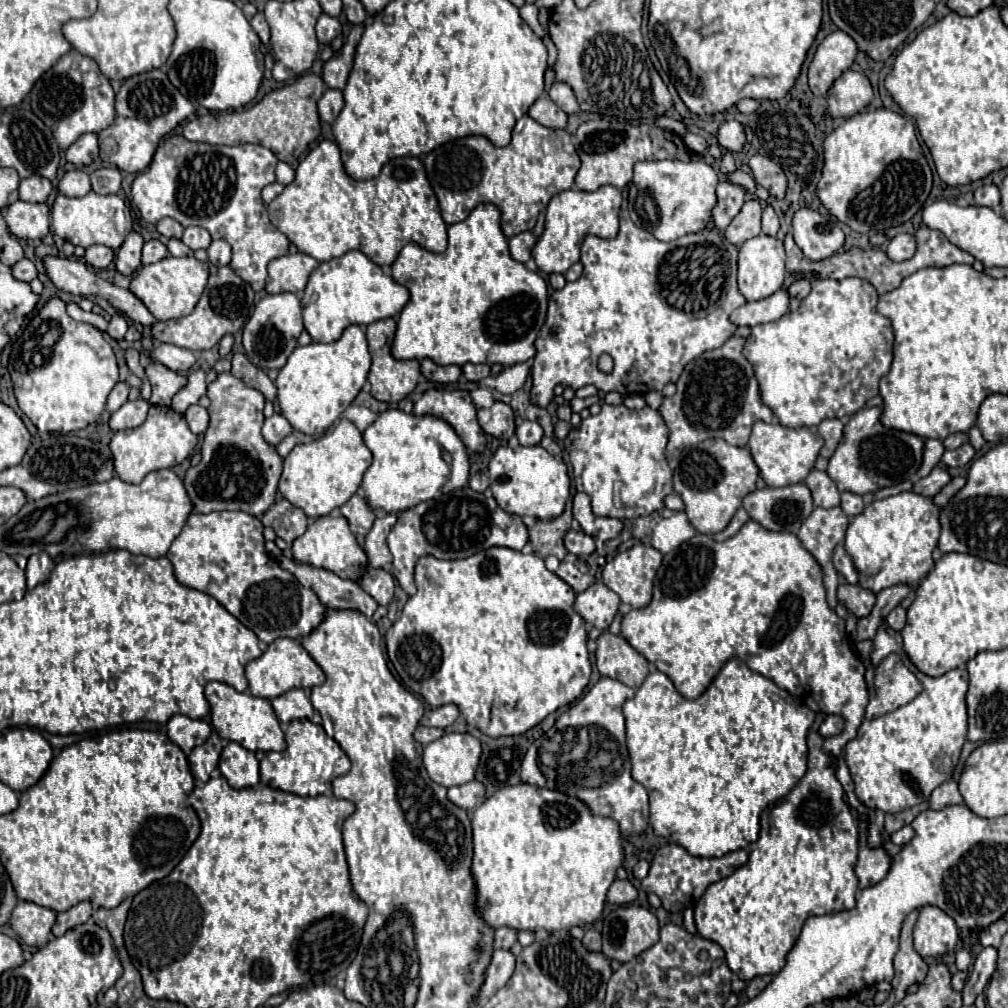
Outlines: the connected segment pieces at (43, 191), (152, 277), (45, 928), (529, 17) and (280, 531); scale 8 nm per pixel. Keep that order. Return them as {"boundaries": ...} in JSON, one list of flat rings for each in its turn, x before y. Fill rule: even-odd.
{"boundaries":[[[30,176,20,182,18,194,26,202,46,202,52,192,52,182,42,176]],[[168,256,162,262,142,266,130,284,130,290,146,304,146,308,158,318,158,320,174,320,190,314,194,310,198,298,202,296,202,290,208,282,208,264,196,260,194,256,182,256,174,258]],[[20,900,12,912,10,926,28,946,42,948,48,942,48,934,56,922,56,912,34,902]],[[524,4,522,8,520,8,520,16,528,22,528,26,540,36,540,38,550,38,550,34,548,34,548,30,538,22,538,6,534,6,534,4]],[[280,500,274,502,274,506,270,506,270,510,262,516,262,524,270,526,276,532,276,536,280,536,286,544,292,544,298,536,306,532,308,518,292,502]]]}

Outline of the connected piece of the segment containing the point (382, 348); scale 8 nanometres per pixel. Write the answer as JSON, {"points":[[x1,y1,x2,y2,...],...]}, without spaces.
{"points":[[394,318,378,320,378,322,374,322,374,324,370,324,366,328,370,354,372,354,372,368,370,368,368,380,372,384,372,396,376,400,382,400,382,402,400,402,402,398,406,398,414,390,414,386,418,382,418,376,420,376,420,364,416,364,416,360,408,360,408,362,394,360,394,356,390,354,390,346,392,346,394,334,396,334]]}

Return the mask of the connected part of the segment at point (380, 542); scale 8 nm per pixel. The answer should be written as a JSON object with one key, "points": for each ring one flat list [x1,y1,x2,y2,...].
{"points":[[396,514,380,516,372,524,370,532,366,534,364,552,368,556,370,566,374,566,374,568,388,568,390,566,392,554,390,554,390,550,386,546,386,538,388,538,388,532,392,530,394,524,396,524]]}

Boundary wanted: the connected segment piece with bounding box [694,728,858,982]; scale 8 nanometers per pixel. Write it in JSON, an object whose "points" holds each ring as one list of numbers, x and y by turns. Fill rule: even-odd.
{"points":[[810,728,810,732,808,732,808,772,806,772,806,776,798,782,798,786,782,802,778,802,772,808,772,812,770,812,770,826,768,826,766,834,758,838,756,848,750,852,748,862,742,868,738,868,732,876,722,878,720,882,710,884,706,894,694,906,694,920,696,920,696,928,698,928,700,936,716,942,726,952,726,962,728,962,730,970,744,982,750,982,754,976,760,976,760,974,778,974,784,968,784,964,786,964,786,954,794,948,794,944,796,944,796,940,800,936,800,930,802,930,804,922,810,916,836,914,836,912,842,912,842,910,850,910,856,904,858,878,854,874,854,866,856,866,856,860,858,860,858,826,856,826,848,806,842,802,842,786,840,786,840,782,836,780,836,774,834,774,834,770,836,770,834,756,822,752,822,742,824,742,824,738,818,734,818,728]]}

